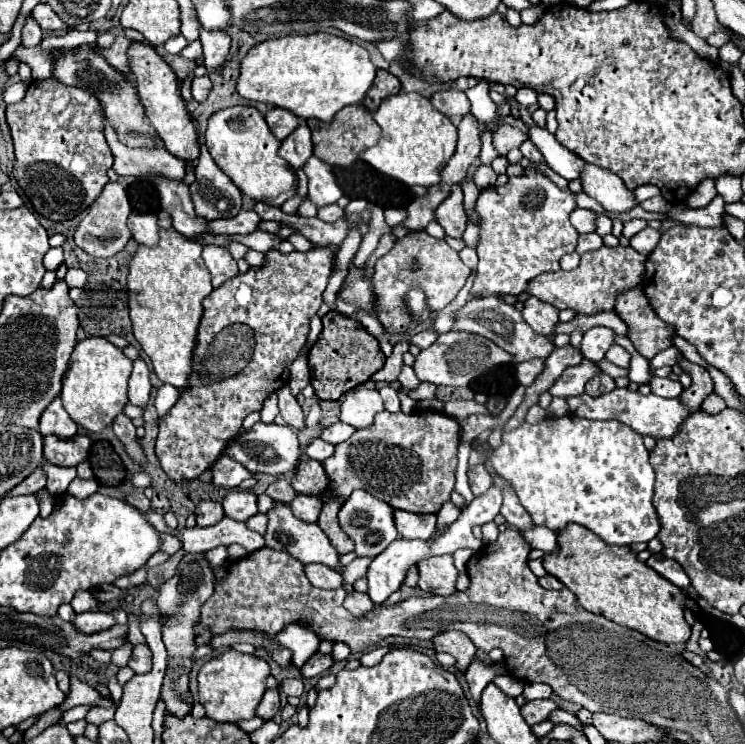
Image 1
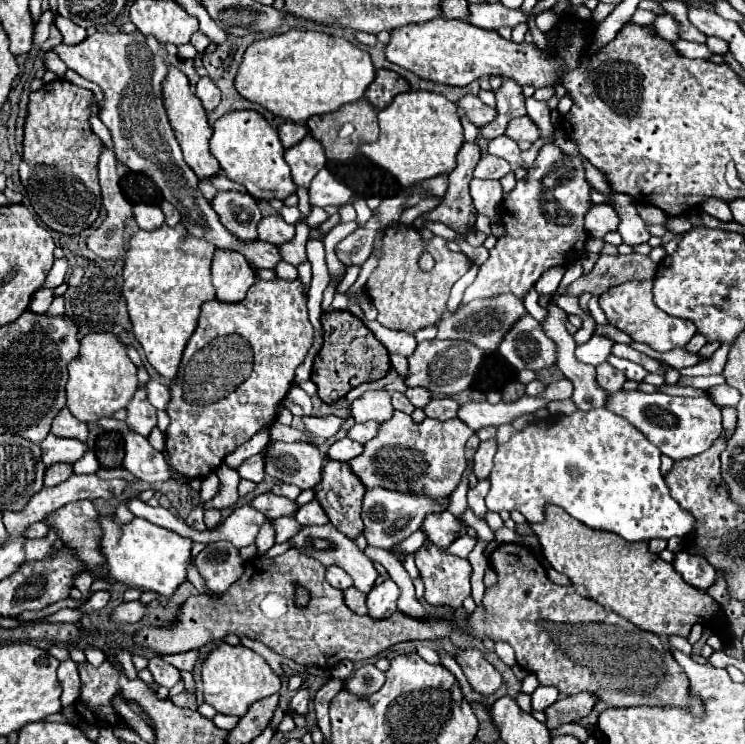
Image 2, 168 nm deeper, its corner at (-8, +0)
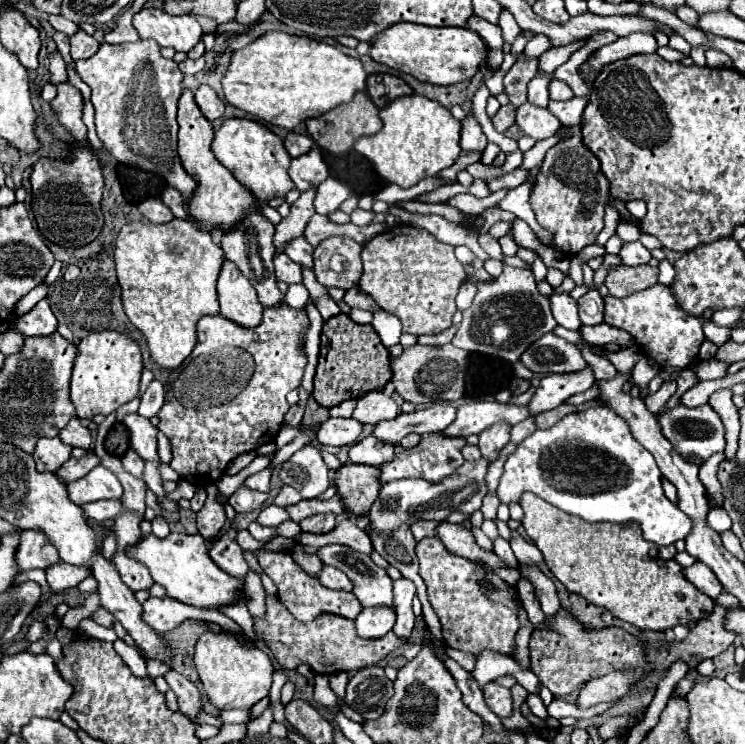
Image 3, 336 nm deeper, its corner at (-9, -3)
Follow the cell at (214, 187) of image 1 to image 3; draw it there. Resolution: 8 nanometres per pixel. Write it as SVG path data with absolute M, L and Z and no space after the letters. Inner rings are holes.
M251 212L243 220L239 220L239 224L233 224L231 228L227 228L221 240L221 248L225 256L233 260L237 268L243 272L243 276L251 282L263 306L277 306L283 302L283 294L277 288L277 278L273 272L273 256L275 256L273 234L275 234L275 226L265 216Z

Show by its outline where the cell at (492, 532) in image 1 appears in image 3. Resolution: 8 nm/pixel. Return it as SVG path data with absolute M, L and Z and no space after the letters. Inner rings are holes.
M487 494L483 498L483 506L481 506L481 512L487 520L495 520L497 518L497 508L499 508L499 498L495 494Z

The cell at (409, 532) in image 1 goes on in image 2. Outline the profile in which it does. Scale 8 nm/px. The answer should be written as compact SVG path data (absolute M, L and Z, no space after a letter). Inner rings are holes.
M450 511L440 513L440 515L430 515L422 523L422 531L426 533L426 537L444 549L458 537L460 529L462 529L460 519L454 517Z

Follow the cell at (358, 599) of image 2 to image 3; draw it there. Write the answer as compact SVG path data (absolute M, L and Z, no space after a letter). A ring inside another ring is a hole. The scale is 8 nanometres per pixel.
M257 550L257 558L265 574L275 582L279 588L279 600L285 604L285 608L301 622L311 622L319 612L331 612L339 616L347 616L355 620L355 616L363 610L359 600L355 600L353 592L343 592L343 590L329 590L321 586L317 580L307 576L291 558L289 550L283 552L267 552L267 550Z

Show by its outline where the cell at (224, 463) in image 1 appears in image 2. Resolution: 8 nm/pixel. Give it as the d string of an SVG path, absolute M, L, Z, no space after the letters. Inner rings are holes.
M266 449L262 453L256 453L250 459L246 459L238 467L240 477L242 479L248 479L248 481L254 481L254 483L260 483L262 477L264 477L264 457L266 457Z

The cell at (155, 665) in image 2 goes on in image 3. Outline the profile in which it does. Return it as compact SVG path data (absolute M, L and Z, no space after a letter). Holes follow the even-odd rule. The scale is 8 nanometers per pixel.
M169 670L169 672L165 674L165 680L167 680L169 688L171 688L171 690L175 692L175 696L177 696L179 712L183 712L183 714L189 716L191 720L195 720L197 712L201 710L201 704L199 704L201 696L199 696L197 686L195 686L191 680L187 680L185 676L181 676L179 672L175 672L175 670Z

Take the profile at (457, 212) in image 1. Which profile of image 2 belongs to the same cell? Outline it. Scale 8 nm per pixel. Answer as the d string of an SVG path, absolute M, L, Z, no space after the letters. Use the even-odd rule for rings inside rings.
M464 141L458 151L456 169L448 175L448 191L444 195L444 201L436 209L432 209L430 213L416 217L414 219L416 229L424 227L428 221L444 223L460 235L466 235L470 229L474 229L476 209L472 205L468 185L472 181L472 173L474 173L474 167L478 161L480 161L478 143Z

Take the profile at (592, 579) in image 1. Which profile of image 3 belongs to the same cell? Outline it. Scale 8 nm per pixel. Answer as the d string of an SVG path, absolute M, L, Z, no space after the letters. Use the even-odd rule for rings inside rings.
M525 492L519 504L525 512L523 528L527 536L543 552L545 564L569 592L607 608L613 616L641 630L663 632L675 626L691 626L713 612L715 602L685 580L683 568L675 560L651 558L649 550L653 544L643 538L639 526L585 524L581 518L565 514L531 492Z

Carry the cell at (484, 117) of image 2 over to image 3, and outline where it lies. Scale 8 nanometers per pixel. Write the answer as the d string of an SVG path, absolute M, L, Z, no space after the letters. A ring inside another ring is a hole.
M511 104L501 106L501 108L499 108L499 112L491 118L491 122L493 122L495 130L503 134L509 126L513 126L513 124L515 124L515 108L513 108Z

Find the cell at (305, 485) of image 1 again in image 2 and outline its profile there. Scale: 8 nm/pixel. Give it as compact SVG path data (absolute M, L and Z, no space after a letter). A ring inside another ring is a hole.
M326 461L324 471L322 471L322 483L314 487L316 491L316 499L318 503L324 505L324 511L330 519L330 523L342 531L346 537L356 539L358 533L362 533L364 525L362 525L362 499L366 493L366 487L362 485L362 481L354 475L354 471L348 467L348 463L338 463L338 461Z

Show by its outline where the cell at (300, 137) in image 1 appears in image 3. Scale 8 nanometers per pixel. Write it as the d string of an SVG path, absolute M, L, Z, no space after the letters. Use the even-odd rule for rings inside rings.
M311 148L311 152L293 158L289 166L289 176L299 192L319 186L329 176L329 168L323 162L321 148Z

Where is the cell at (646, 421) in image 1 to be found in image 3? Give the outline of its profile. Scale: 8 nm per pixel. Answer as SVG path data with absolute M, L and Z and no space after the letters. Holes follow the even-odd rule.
M677 404L675 408L667 410L665 406L655 414L661 426L661 432L667 440L671 440L671 446L675 448L675 452L679 452L679 456L683 456L685 462L691 460L691 456L697 456L701 460L707 460L709 456L713 456L715 452L725 448L725 436L723 436L723 422L717 416L717 412L709 406L695 406L695 408L687 408L685 404Z

